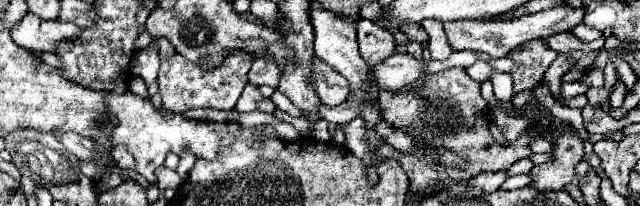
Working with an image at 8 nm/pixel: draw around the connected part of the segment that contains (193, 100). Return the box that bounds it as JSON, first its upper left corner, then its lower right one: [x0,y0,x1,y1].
[159,50,251,112]

